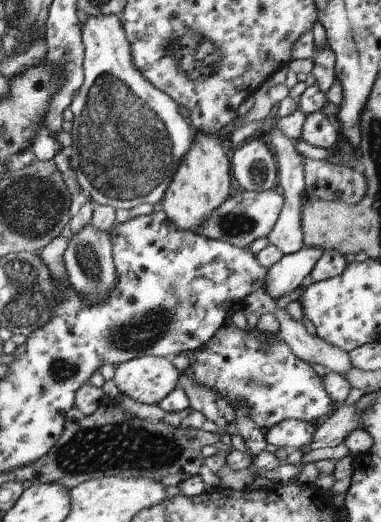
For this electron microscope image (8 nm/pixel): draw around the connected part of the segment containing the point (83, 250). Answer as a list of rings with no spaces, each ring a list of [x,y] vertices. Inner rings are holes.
[[[92,221],[72,235],[65,250],[64,264],[68,281],[75,290],[88,298],[89,302],[105,301],[109,290],[115,285],[116,273],[112,256],[112,241],[105,230],[97,229]]]

